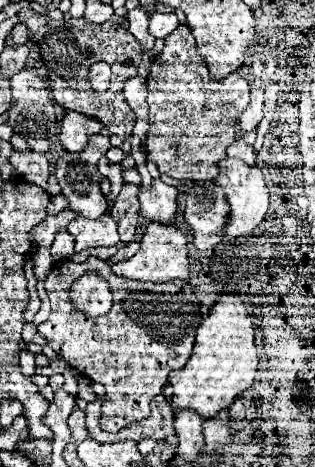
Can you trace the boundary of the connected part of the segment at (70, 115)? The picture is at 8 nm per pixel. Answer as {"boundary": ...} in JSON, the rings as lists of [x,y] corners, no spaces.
{"boundary":[[[68,111],[62,123],[62,131],[60,131],[60,141],[64,145],[64,149],[78,153],[84,151],[84,147],[88,145],[88,139],[96,133],[100,133],[104,125],[100,125],[100,121],[90,119],[86,115]]]}

